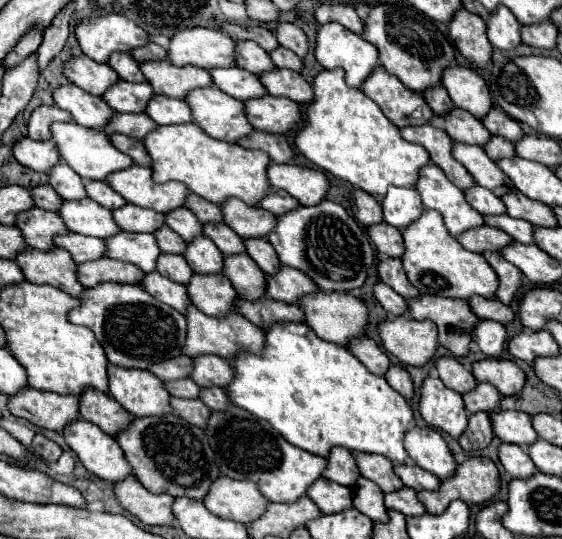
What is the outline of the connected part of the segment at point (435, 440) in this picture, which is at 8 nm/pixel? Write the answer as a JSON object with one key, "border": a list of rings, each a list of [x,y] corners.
{"border":[[[428,426],[410,428],[404,436],[404,448],[420,468],[432,472],[440,480],[452,476],[456,470],[456,462],[444,438]]]}

